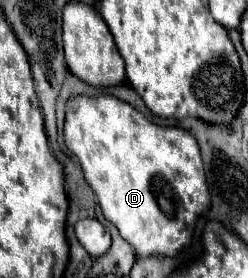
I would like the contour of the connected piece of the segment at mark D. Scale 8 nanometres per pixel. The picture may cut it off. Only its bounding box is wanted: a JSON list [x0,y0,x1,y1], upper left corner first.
[64,96,210,258]

